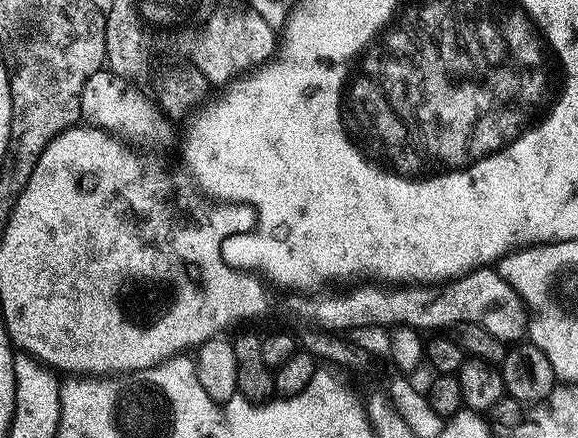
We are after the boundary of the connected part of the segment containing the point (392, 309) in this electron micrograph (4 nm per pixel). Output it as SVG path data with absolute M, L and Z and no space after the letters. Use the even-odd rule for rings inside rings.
M489 266L445 284L400 286L400 289L392 291L362 286L350 292L320 294L315 300L318 306L317 325L324 330L350 332L362 326L380 326L436 332L439 331L436 329L446 326L454 328L464 323L476 323L502 342L514 344L521 341L529 329L530 318L522 297L519 291L503 280L497 269Z

